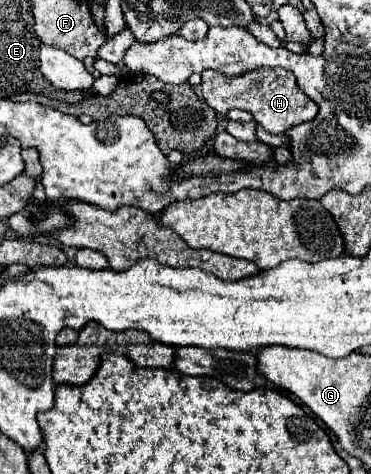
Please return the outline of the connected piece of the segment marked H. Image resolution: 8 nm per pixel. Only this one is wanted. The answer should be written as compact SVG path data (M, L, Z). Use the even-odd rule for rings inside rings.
M260 67L236 77L206 69L202 73L202 97L214 111L222 115L226 115L234 107L252 113L256 123L260 123L268 133L284 133L290 127L312 121L318 113L318 105L306 93L300 91L294 81L294 75L282 67Z

